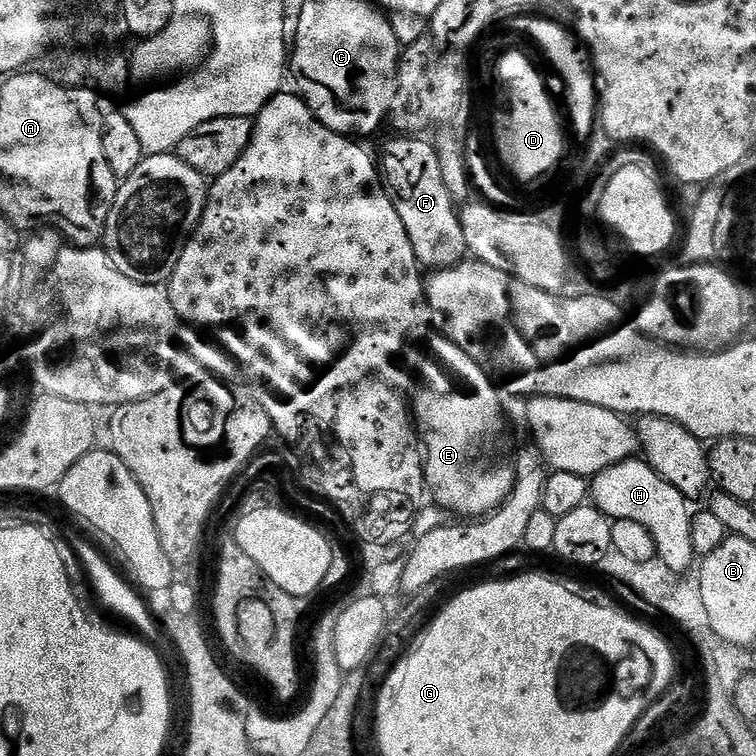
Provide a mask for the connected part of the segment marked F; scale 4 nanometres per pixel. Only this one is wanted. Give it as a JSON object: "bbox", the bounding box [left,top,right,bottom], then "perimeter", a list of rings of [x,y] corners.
{"bbox":[382,138,469,270],"perimeter":[[[396,138],[384,148],[382,179],[388,196],[410,234],[418,262],[428,270],[452,268],[469,255],[465,235],[462,234],[457,201],[453,200],[446,182],[442,182],[439,151],[431,148],[424,138]]]}

